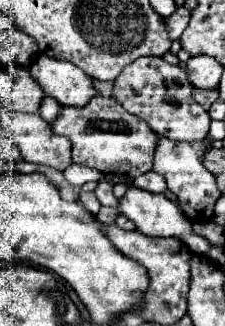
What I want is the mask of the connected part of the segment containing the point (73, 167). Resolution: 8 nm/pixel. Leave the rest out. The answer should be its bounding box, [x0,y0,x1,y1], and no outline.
[64,164,102,186]

